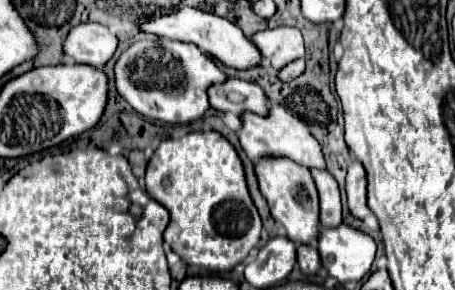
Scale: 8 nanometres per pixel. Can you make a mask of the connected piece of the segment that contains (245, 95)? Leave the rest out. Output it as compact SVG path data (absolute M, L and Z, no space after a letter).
M227 79L209 89L209 103L217 111L231 111L237 117L251 111L255 115L269 115L269 99L257 83L243 79Z

